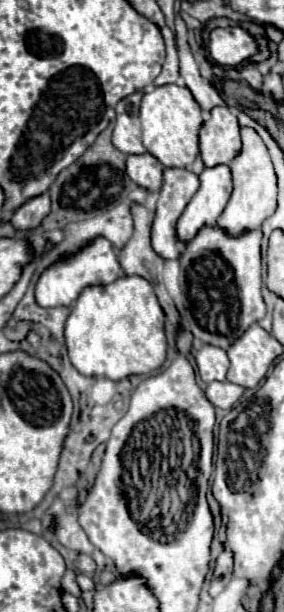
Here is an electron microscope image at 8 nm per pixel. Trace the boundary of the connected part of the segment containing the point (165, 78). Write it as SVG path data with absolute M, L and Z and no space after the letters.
M165 25L165 27L161 27L161 34L166 48L165 65L163 65L161 75L153 81L153 85L177 83L177 79L179 79L179 59L175 45L174 33L169 29L169 27L167 27L167 25Z

